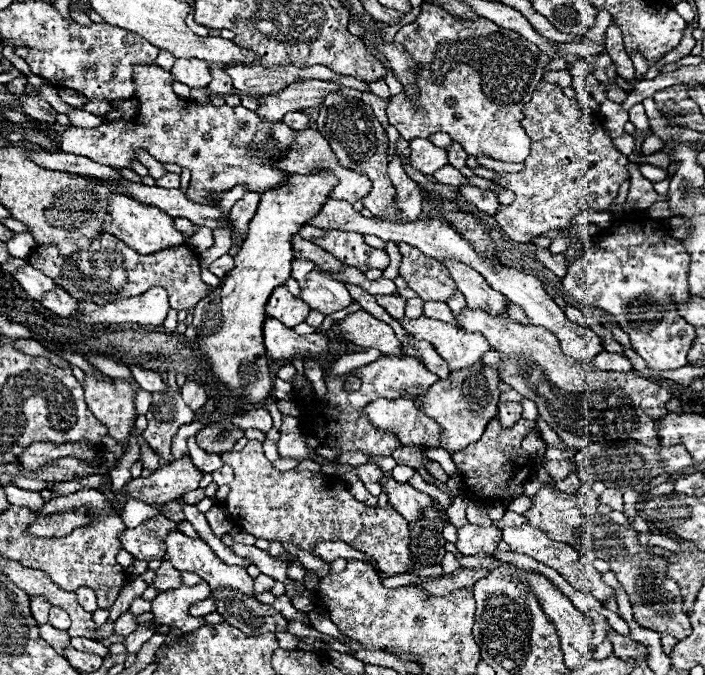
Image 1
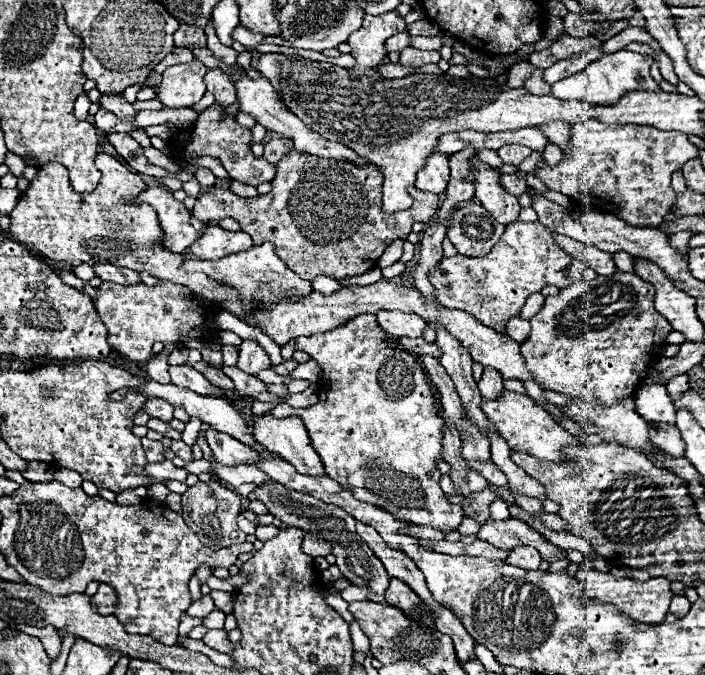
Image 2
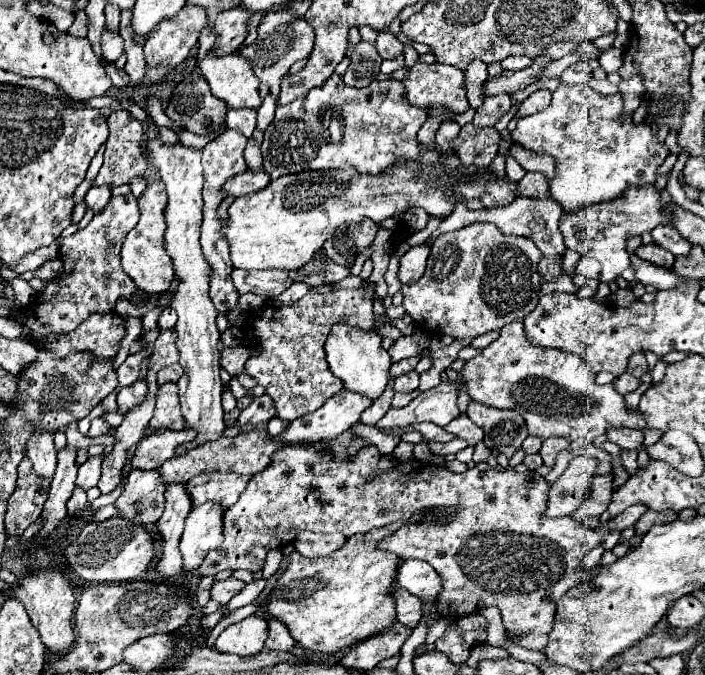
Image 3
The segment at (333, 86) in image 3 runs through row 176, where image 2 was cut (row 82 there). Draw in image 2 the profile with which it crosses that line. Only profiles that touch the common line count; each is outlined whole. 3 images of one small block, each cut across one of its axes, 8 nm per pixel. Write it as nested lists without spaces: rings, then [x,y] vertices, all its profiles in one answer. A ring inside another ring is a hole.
[[[260,54],[258,58],[258,64],[256,64],[256,70],[268,78],[272,82],[272,86],[276,88],[278,96],[282,96],[282,90],[280,90],[280,74],[288,74],[290,72],[290,66],[294,62],[290,62],[286,56],[280,56],[280,54]]]

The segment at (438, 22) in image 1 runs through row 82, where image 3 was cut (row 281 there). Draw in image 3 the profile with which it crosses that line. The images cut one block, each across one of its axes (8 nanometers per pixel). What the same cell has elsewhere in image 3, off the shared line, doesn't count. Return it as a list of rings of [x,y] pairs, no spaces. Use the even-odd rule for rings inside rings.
[[[476,222],[456,232],[448,232],[436,238],[434,246],[430,246],[428,266],[424,276],[414,282],[402,286],[404,294],[404,310],[428,334],[448,334],[452,338],[476,338],[492,330],[500,330],[502,326],[526,318],[530,310],[538,304],[540,282],[538,282],[538,258],[542,252],[538,246],[526,236],[506,236],[494,224]]]

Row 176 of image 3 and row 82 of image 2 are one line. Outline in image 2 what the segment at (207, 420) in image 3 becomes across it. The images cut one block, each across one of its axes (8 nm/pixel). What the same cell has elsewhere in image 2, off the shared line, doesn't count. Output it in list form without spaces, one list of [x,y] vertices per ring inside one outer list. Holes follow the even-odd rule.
[[[198,60],[168,66],[162,74],[158,88],[158,100],[168,108],[190,108],[206,92],[204,74],[206,66]]]

